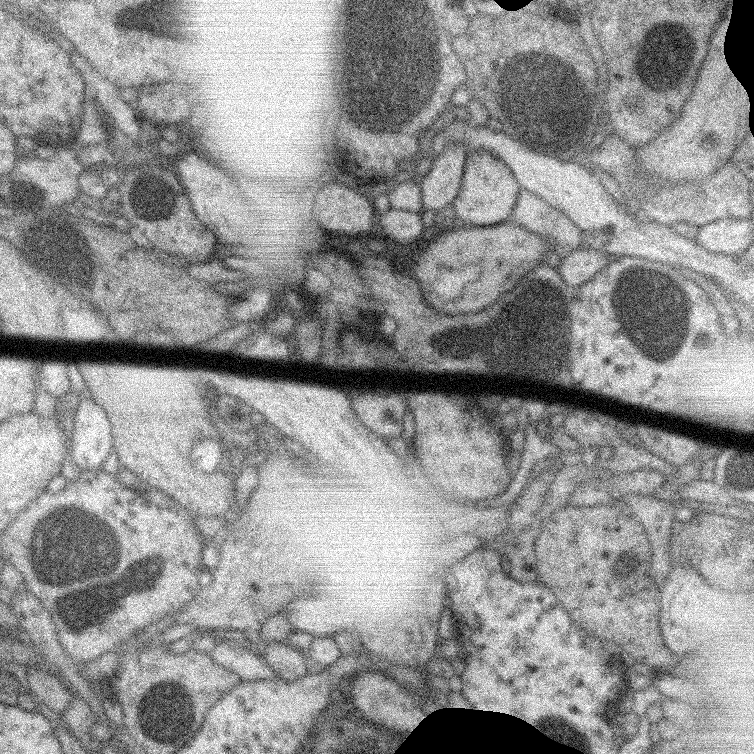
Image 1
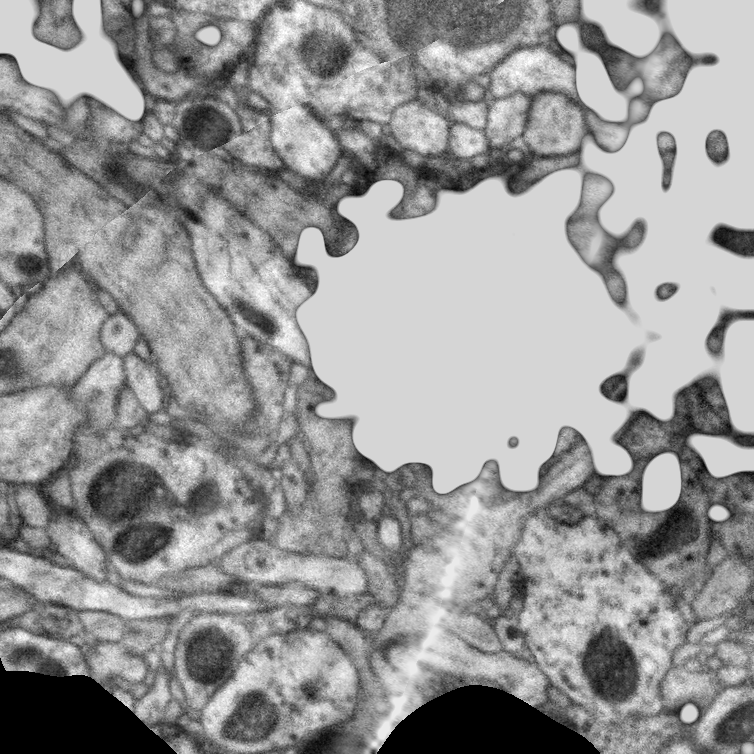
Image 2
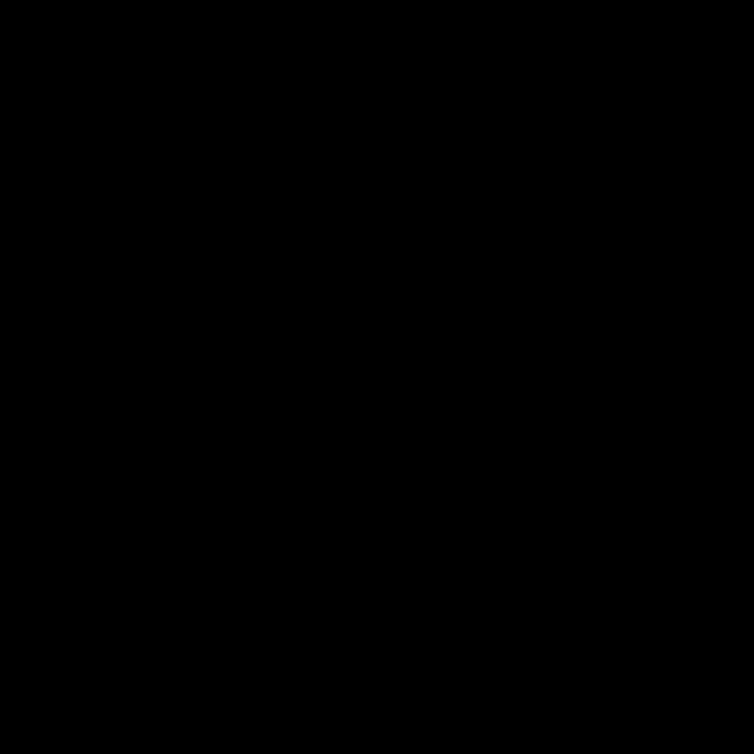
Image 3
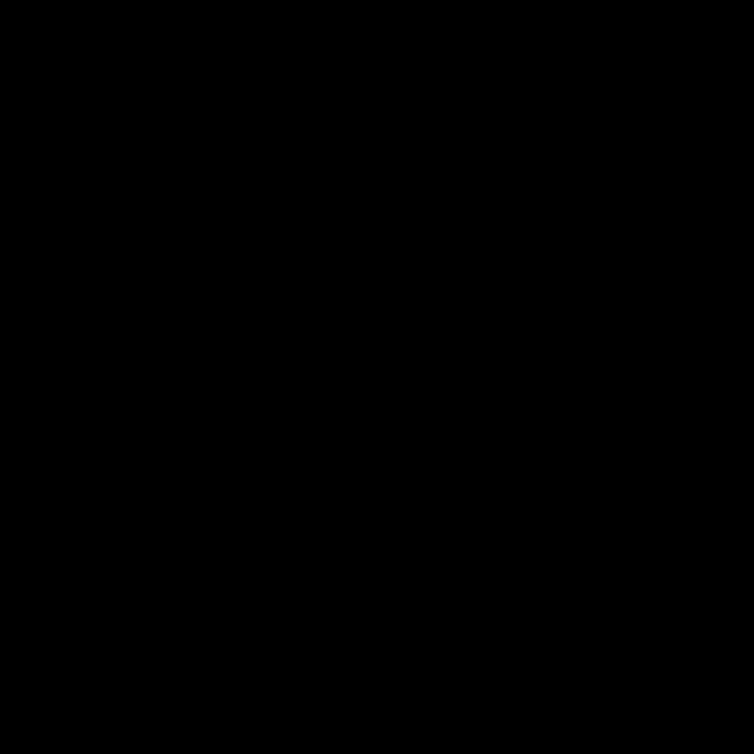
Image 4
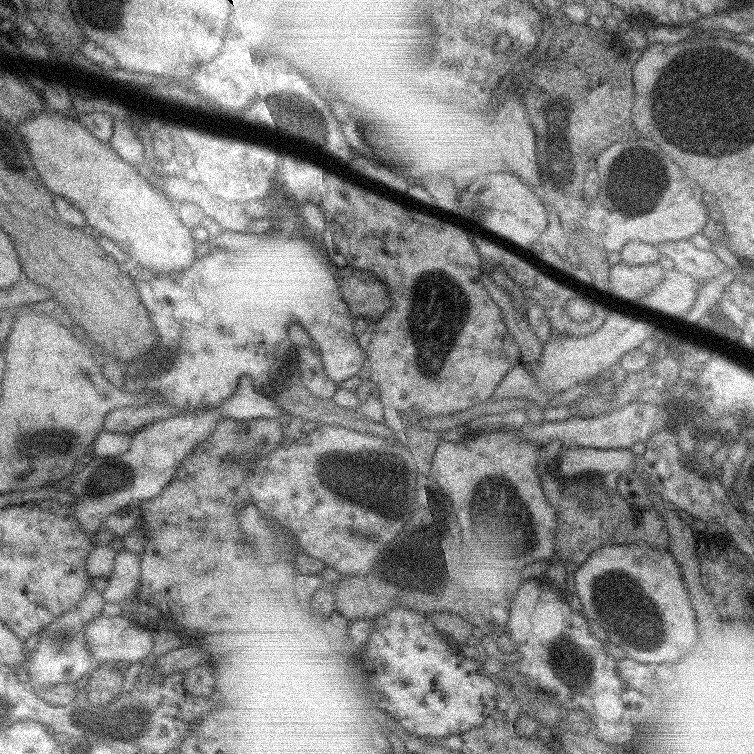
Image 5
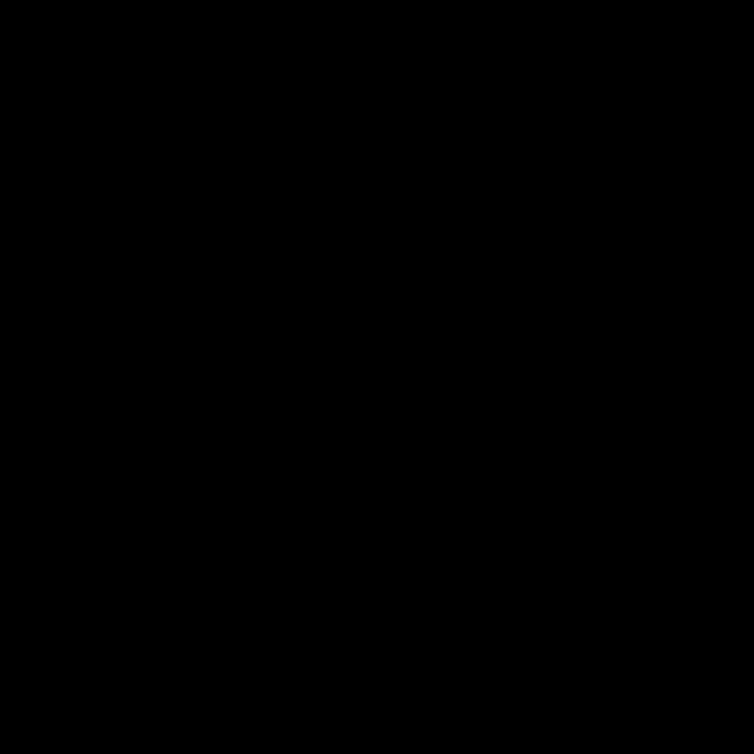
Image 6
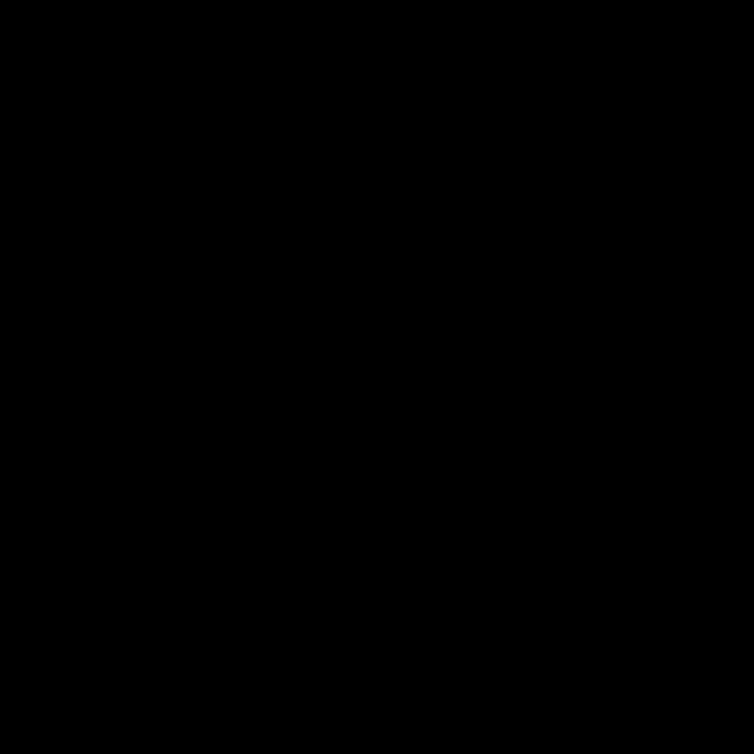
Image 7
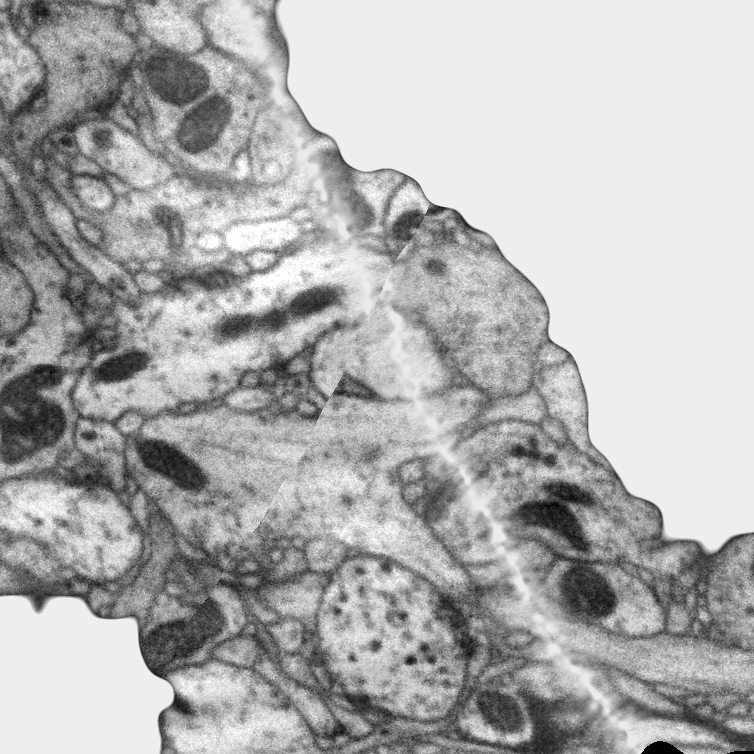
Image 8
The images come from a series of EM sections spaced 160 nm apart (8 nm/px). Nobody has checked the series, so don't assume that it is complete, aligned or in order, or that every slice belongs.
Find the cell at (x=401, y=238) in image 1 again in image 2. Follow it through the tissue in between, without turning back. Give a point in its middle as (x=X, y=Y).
(x=465, y=141)

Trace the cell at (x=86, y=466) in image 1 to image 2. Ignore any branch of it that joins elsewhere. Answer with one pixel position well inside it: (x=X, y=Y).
(x=140, y=377)

